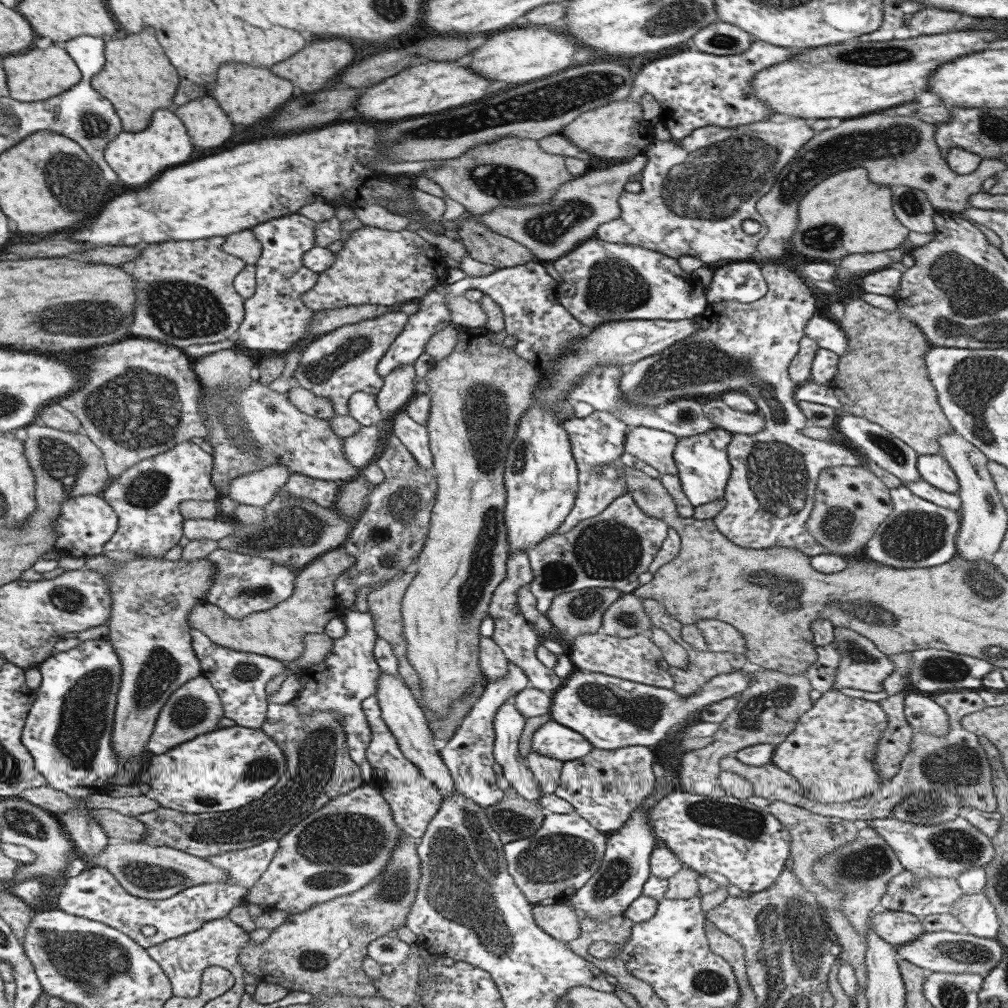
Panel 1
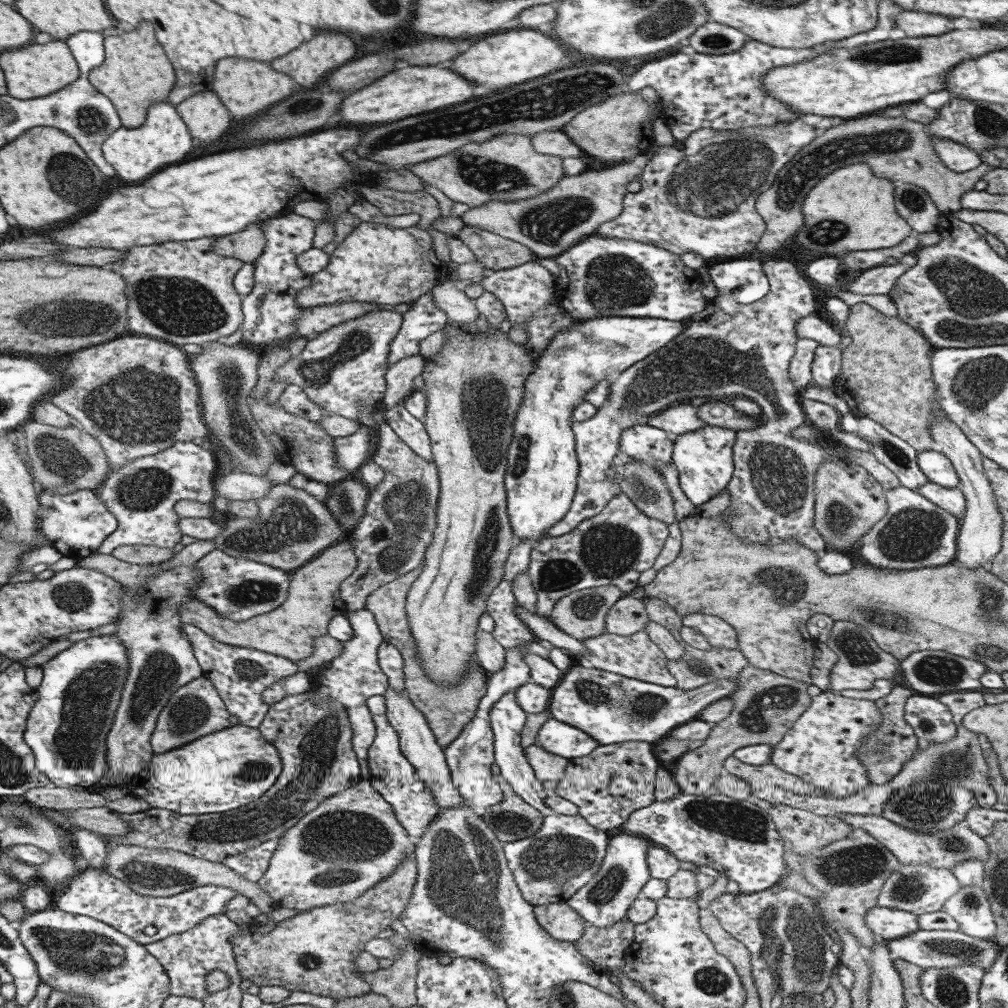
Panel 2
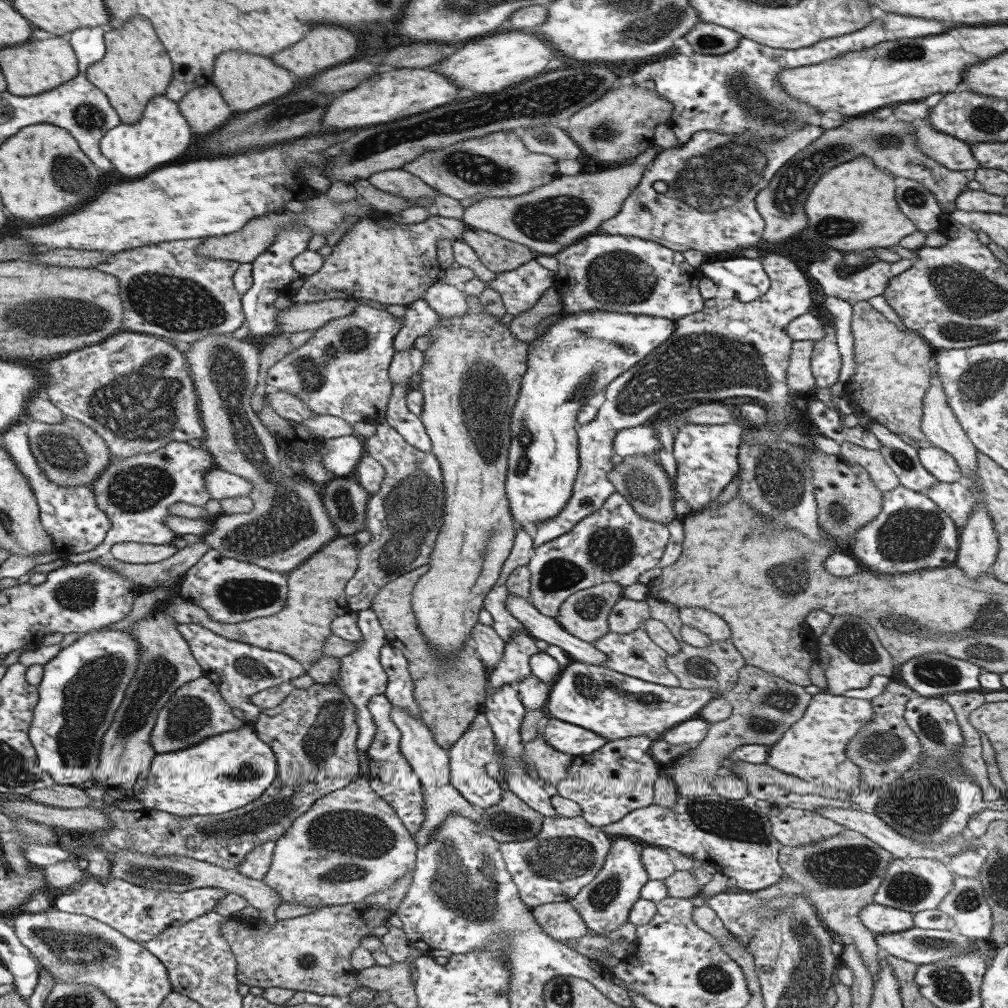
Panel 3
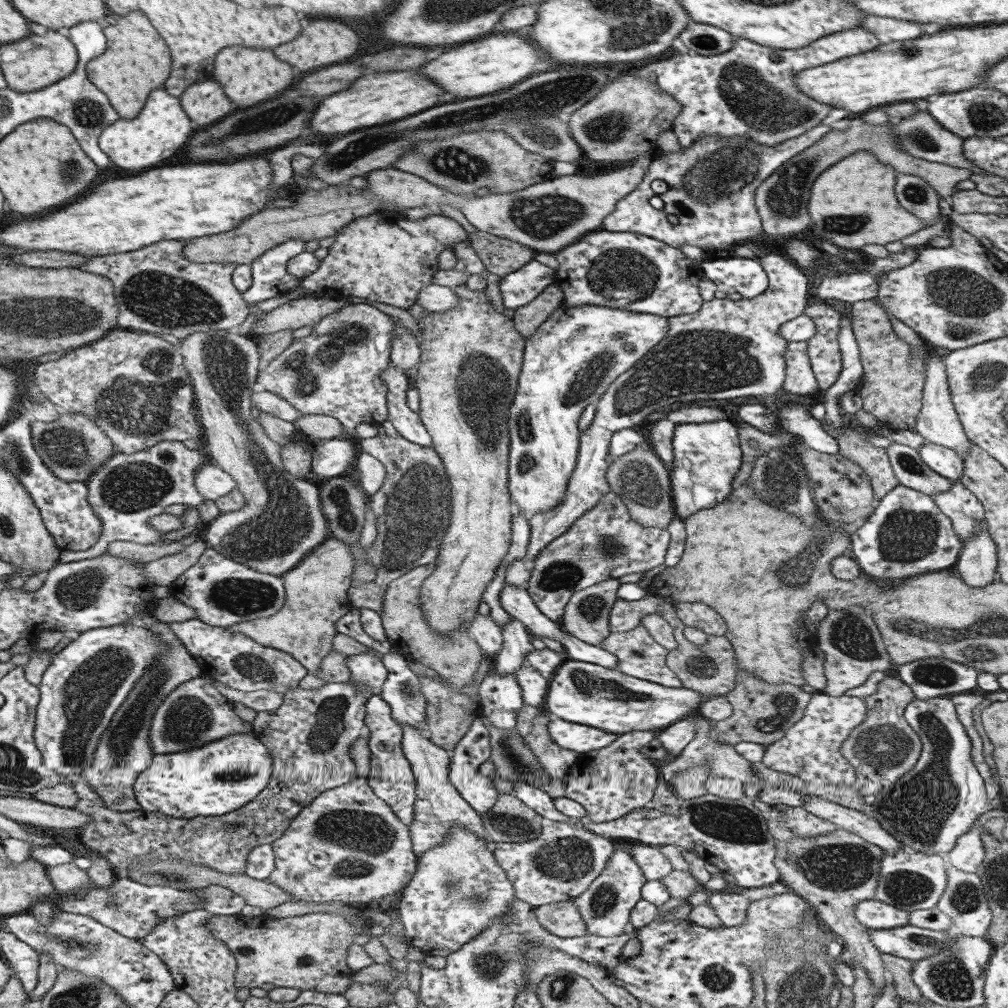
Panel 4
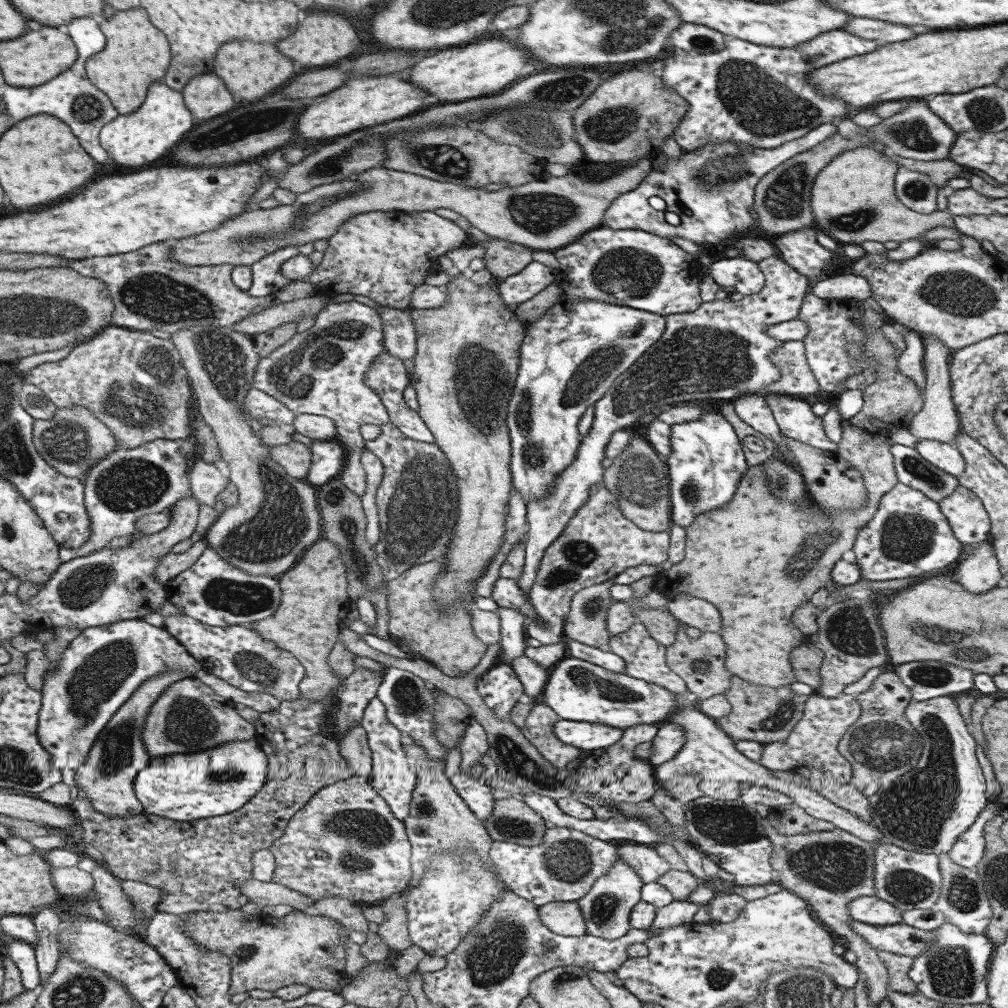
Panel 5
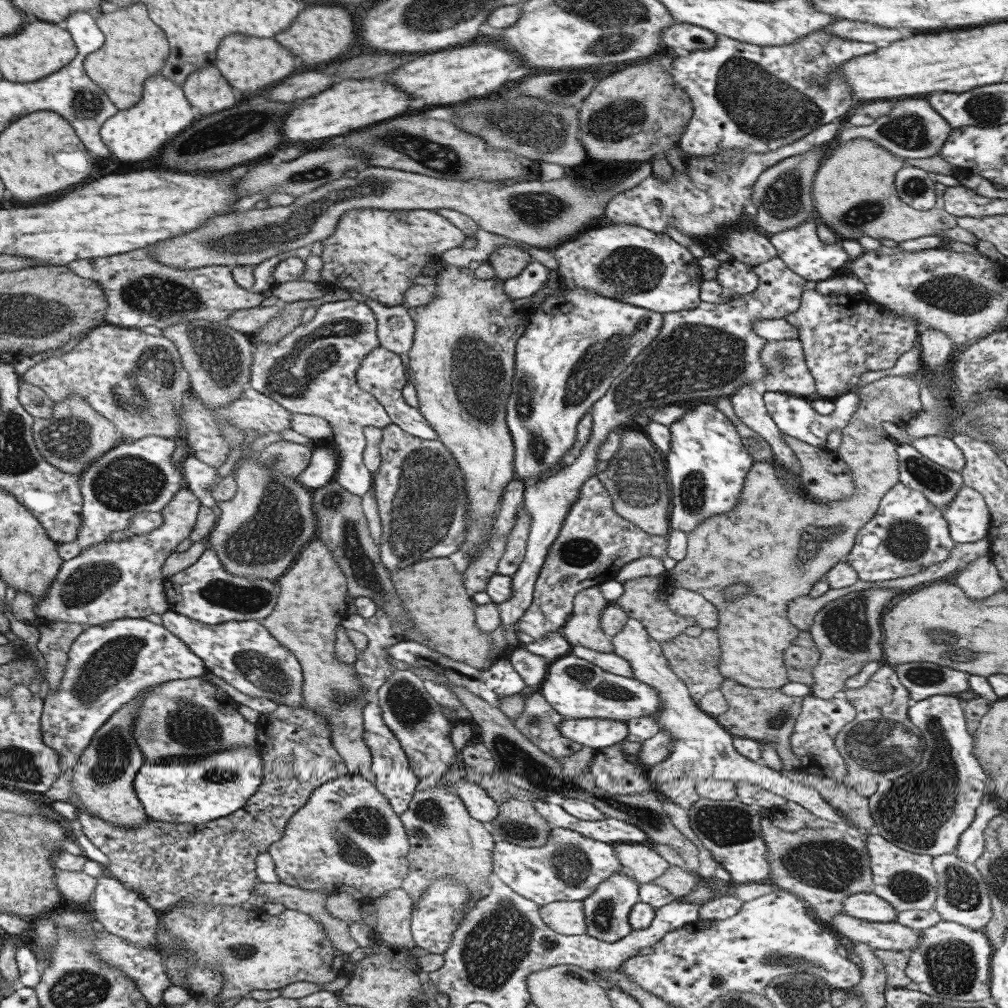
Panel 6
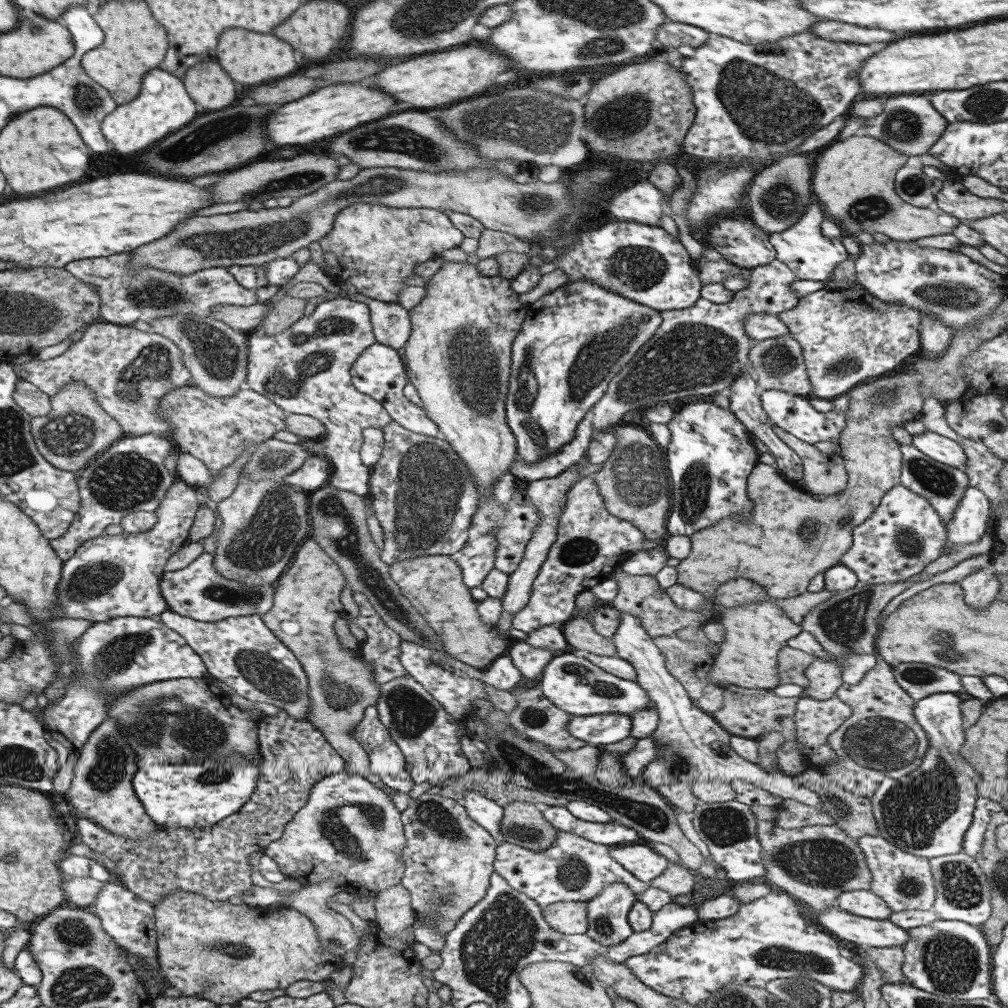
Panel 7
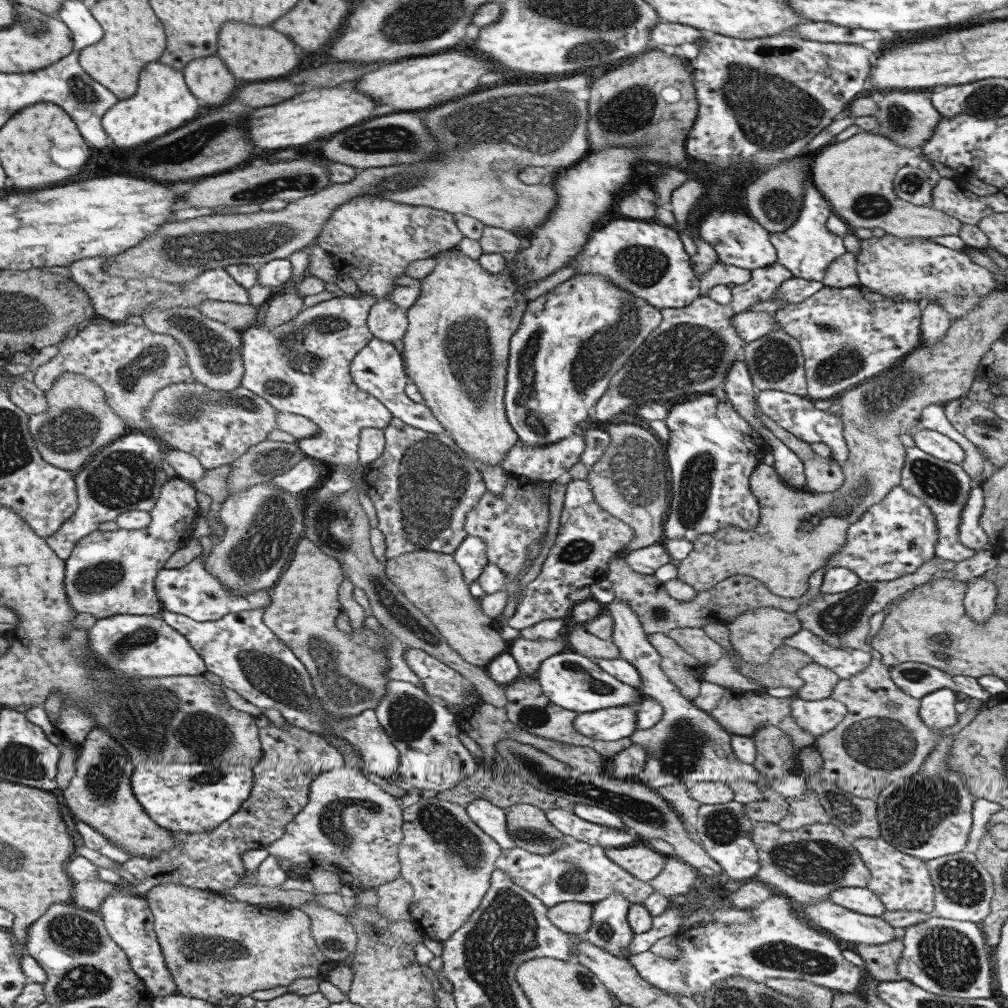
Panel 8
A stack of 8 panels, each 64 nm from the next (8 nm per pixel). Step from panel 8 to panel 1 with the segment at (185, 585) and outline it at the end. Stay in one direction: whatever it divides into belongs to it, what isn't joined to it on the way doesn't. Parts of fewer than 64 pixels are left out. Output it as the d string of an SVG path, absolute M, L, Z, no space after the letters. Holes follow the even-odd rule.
M218 548L214 549L207 559L215 567L215 573L205 602L219 606L232 618L244 618L256 611L270 610L279 602L286 600L295 589L297 570L289 569L269 558Z

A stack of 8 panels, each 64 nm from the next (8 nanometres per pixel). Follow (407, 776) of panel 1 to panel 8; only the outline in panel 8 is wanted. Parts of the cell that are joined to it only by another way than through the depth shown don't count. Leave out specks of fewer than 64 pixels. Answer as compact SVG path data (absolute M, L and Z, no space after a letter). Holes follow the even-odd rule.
M166 610L161 612L161 618L188 639L190 646L205 662L207 671L219 676L223 686L260 708L260 720L265 718L264 710L276 708L289 724L306 732L325 738L328 734L341 738L362 756L364 770L396 784L399 778L395 770L399 765L400 752L378 722L375 709L344 718L326 711L324 703L316 696L315 685L302 661L264 624L264 611L240 611L215 621L198 622Z

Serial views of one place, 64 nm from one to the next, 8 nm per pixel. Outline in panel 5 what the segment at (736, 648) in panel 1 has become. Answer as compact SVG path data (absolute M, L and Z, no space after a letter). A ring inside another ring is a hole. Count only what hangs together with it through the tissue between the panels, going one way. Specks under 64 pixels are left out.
M680 593L670 598L666 607L687 627L696 627L702 633L718 633L721 630L721 614L717 606L707 600Z

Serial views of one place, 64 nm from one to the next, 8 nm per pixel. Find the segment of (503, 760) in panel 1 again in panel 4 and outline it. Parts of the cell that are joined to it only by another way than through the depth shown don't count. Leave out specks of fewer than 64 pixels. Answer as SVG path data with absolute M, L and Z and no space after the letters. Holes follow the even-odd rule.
M490 671L480 684L479 695L482 712L495 727L507 735L516 731L516 717L524 700L515 676L498 676ZM522 780L516 784L508 785L510 791L515 794L524 804L535 810L540 816L556 822L570 822L571 818L562 814L553 803L553 798L543 790L536 787L525 787Z

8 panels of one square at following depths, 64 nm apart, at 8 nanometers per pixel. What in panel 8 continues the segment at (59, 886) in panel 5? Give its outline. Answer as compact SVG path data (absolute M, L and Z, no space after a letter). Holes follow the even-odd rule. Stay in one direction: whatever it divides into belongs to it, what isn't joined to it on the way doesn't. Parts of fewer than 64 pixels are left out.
M74 881L70 902L80 908L98 912L108 894L116 891L114 884L103 881Z

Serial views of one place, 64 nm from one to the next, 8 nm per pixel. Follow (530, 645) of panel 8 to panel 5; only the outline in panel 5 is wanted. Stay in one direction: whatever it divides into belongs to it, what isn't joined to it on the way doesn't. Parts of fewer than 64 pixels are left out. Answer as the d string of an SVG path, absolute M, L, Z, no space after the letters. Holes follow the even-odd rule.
M526 654L520 655L511 662L511 668L524 685L524 700L529 702L542 700L541 696L549 676L544 668L539 666L535 659L528 658Z

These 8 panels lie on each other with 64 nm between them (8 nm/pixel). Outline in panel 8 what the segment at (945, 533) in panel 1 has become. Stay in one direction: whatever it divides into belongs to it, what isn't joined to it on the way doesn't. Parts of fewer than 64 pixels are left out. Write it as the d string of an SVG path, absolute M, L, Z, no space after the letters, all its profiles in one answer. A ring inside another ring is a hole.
M901 485L895 486L857 521L848 528L843 547L829 556L827 567L849 568L865 583L886 582L914 572L935 556L938 542L936 519L928 506Z

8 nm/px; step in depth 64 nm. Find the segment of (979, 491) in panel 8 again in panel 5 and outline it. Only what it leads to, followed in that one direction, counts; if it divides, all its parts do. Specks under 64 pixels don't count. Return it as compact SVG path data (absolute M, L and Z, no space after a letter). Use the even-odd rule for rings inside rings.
M959 484L950 496L938 504L952 527L954 537L964 546L989 540L990 517L975 492Z

